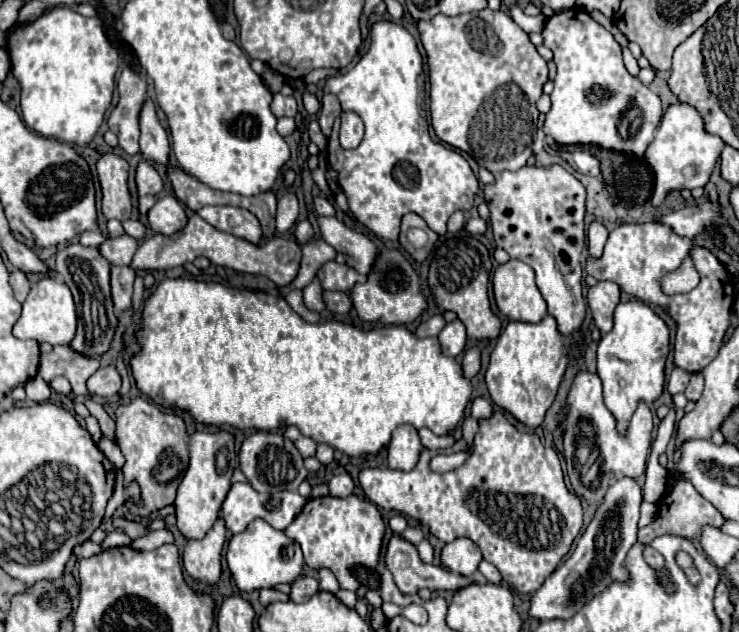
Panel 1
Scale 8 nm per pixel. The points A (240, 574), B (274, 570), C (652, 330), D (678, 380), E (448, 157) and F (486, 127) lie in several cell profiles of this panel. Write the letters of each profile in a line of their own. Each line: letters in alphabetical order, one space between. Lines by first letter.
A B
C
D
E
F

